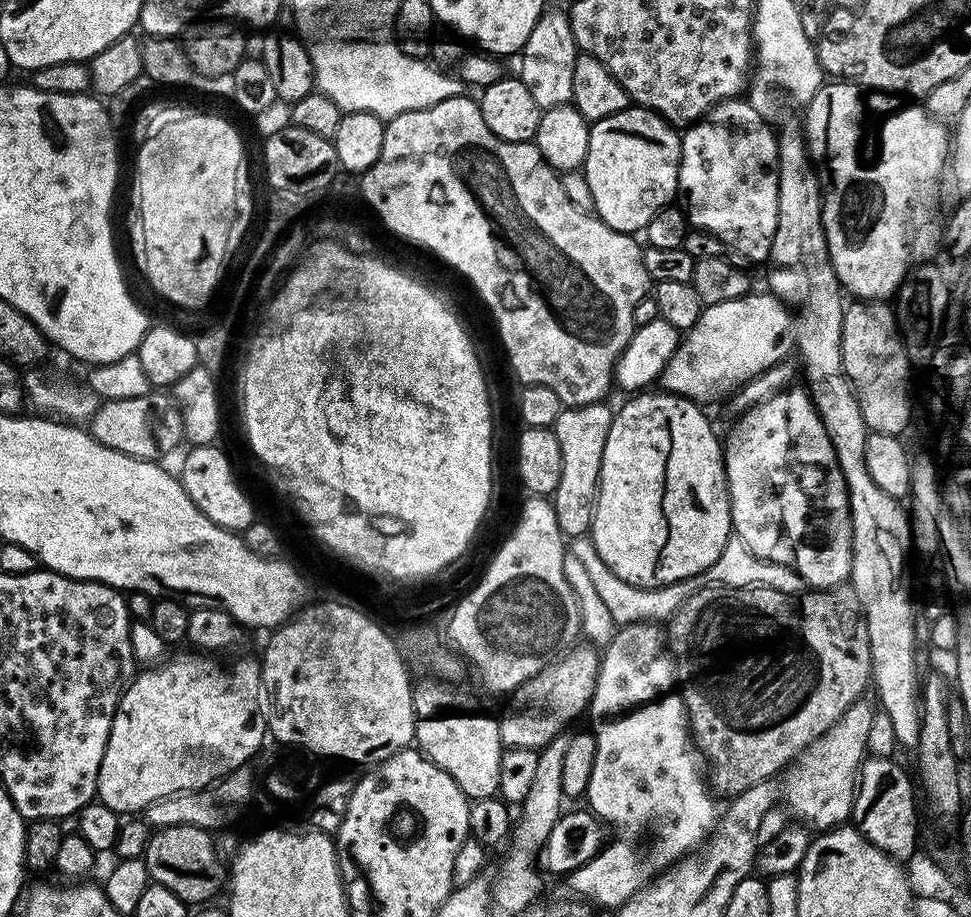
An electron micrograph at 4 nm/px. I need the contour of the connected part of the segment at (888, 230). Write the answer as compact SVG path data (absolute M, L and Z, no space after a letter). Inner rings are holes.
M824 82L817 93L806 101L805 108L808 109L804 112L804 120L802 119L802 131L808 146L808 155L813 165L818 166L821 173L832 172L832 177L826 180L826 191L822 196L822 222L824 223L830 262L836 272L836 279L839 280L841 289L847 295L849 292L852 298L859 298L861 301L884 302L895 297L896 293L900 291L900 285L904 283L908 273L917 264L931 261L935 257L932 255L938 250L941 251L942 225L940 226L940 216L936 213L936 195L940 192L940 175L943 172L945 175L946 161L949 159L950 132L941 121L930 115L927 107L904 108L901 112L896 112L881 122L880 133L876 136L876 148L860 148L860 143L864 140L864 104L860 101L860 95L862 95L861 89L851 82Z

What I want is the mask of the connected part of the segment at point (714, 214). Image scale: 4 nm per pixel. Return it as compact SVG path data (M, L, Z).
M733 98L731 100L723 100L721 104L716 104L708 112L707 116L696 121L683 133L680 142L680 173L678 174L678 182L680 183L679 195L684 196L682 201L683 207L686 209L688 223L693 229L703 230L711 233L720 240L721 245L732 247L731 251L735 254L746 254L754 262L760 260L767 261L772 255L772 239L774 238L774 230L778 230L778 136L770 127L767 120L759 116L753 106L748 104L747 99Z

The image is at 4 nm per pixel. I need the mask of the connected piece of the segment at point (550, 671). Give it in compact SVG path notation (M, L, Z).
M590 644L571 647L566 656L553 665L545 665L532 679L515 689L506 712L499 717L500 740L508 750L541 750L566 729L568 720L587 711L596 691L599 653Z

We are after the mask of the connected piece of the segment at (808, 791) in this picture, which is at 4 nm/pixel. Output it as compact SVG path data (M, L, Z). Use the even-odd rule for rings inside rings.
M859 699L844 712L839 720L828 732L825 732L814 743L805 748L789 767L784 781L784 798L796 809L799 819L809 822L816 830L825 832L843 825L852 814L852 806L858 787L860 765L865 759L864 750L872 730L872 708L865 699Z

